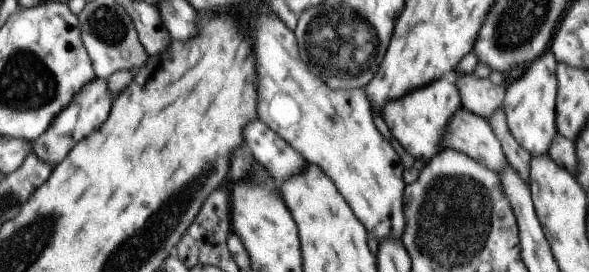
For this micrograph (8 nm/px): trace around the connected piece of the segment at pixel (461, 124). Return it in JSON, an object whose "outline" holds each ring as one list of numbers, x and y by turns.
{"outline":[[463,108,453,113,448,121,440,147,464,153,497,175,507,165,500,143,494,138,487,119]]}

